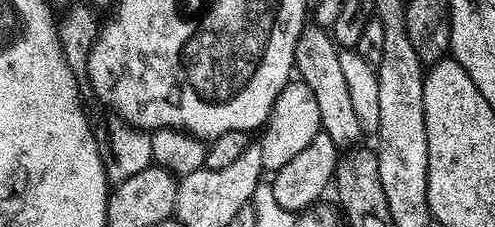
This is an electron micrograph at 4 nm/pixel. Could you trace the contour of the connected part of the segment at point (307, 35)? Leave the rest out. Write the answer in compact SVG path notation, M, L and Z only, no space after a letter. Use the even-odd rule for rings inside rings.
M308 24L298 36L294 70L299 81L310 84L310 92L314 92L314 97L318 100L321 131L328 134L338 148L344 148L359 140L362 127L358 112L354 112L354 103L350 100L350 91L338 61L339 55L340 50L333 42L331 33L321 26Z

